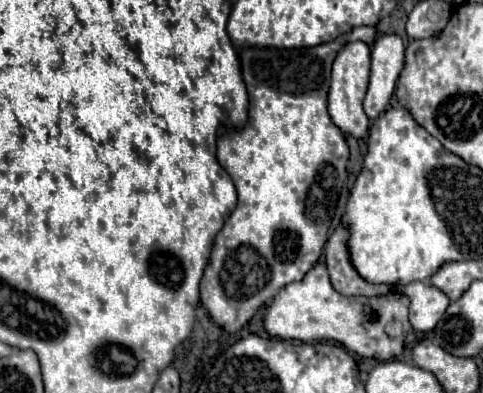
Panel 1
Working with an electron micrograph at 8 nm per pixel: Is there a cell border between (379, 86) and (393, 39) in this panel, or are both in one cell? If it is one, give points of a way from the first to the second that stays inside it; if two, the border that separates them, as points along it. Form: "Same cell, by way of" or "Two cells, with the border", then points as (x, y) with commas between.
Same cell, by way of (386, 89)

